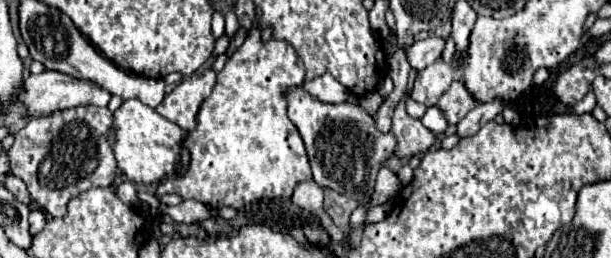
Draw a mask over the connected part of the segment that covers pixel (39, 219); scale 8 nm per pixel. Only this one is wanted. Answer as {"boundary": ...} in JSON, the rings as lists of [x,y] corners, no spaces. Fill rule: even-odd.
{"boundary":[[[39,208],[31,210],[31,214],[29,214],[29,224],[31,224],[31,234],[33,234],[33,236],[45,226],[45,222],[47,222],[47,216],[45,216],[43,210],[39,210]]]}

